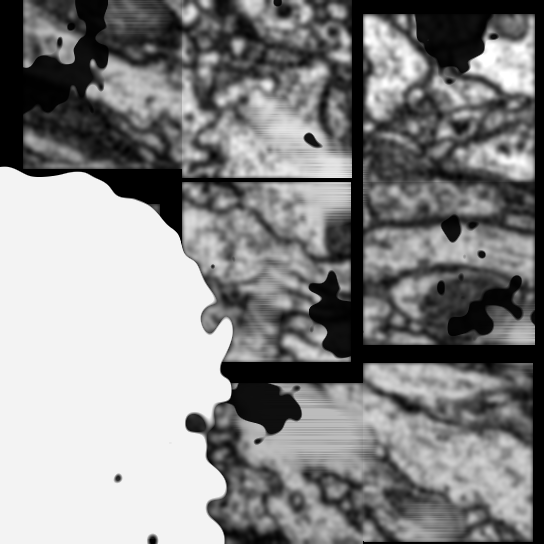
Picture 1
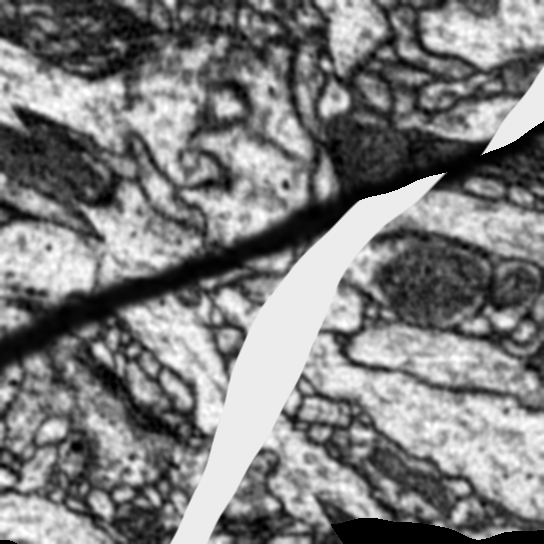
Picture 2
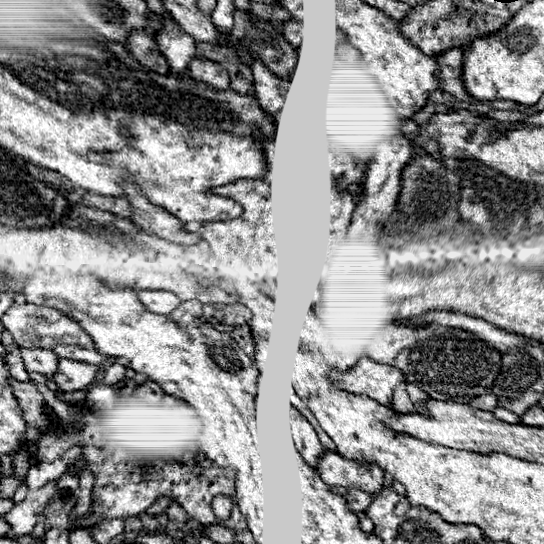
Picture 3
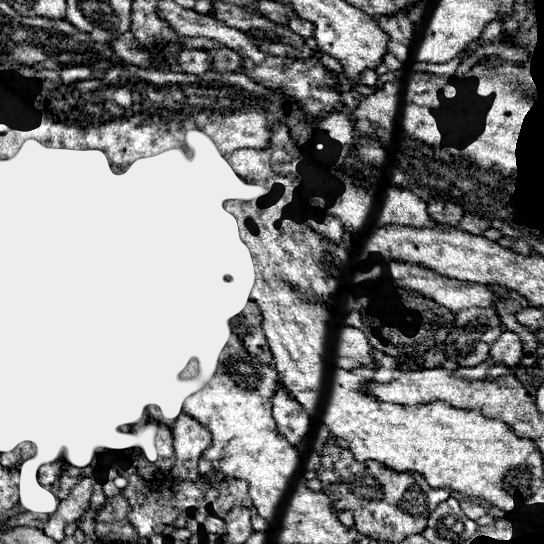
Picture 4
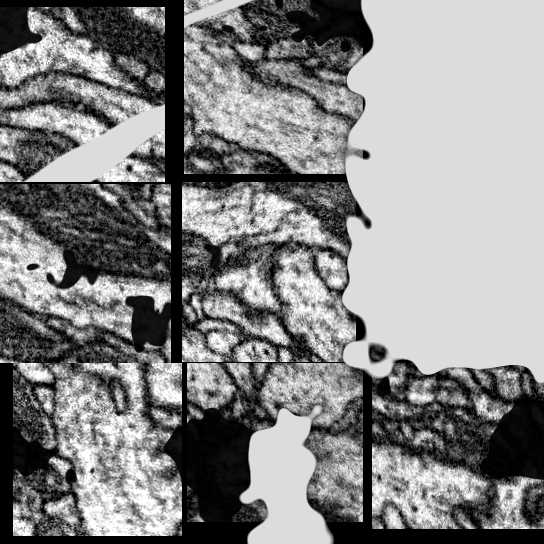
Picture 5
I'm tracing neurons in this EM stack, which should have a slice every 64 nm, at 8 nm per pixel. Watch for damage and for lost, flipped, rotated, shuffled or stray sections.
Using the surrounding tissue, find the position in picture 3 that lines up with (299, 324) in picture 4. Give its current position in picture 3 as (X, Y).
(307, 331)

